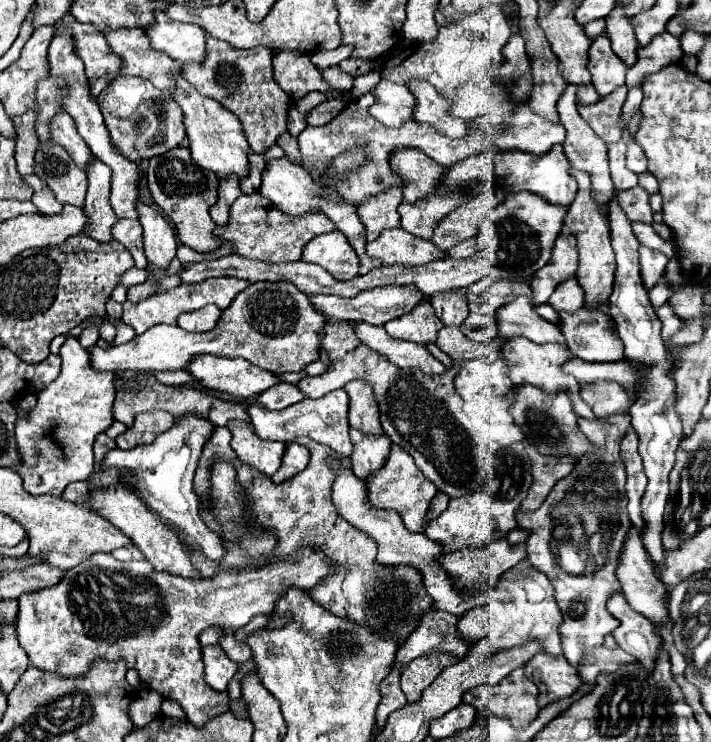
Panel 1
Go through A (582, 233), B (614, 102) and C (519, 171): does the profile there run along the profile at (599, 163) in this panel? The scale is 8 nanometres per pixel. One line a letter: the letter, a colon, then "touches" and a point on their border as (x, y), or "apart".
A: touches (591, 189)
B: touches (590, 126)
C: touches (566, 156)

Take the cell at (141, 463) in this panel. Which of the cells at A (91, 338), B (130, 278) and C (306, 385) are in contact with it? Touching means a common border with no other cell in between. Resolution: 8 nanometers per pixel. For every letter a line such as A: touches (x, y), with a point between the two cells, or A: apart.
A: apart
B: apart
C: apart

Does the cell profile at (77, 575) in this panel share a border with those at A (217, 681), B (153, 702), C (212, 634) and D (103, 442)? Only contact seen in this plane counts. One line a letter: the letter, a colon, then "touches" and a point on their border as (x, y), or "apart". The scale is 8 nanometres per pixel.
A: touches (205, 677)
B: touches (156, 691)
C: touches (203, 630)
D: apart

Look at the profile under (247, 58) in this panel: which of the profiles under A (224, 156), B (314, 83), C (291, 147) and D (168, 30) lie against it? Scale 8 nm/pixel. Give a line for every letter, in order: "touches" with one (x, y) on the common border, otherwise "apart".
A: touches (222, 107)
B: touches (277, 81)
C: touches (280, 136)
D: touches (205, 54)

